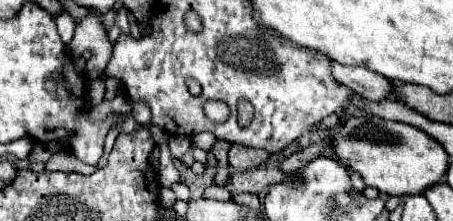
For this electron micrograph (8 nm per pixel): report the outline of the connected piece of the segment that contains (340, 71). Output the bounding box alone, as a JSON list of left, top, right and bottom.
[333,64,395,100]

